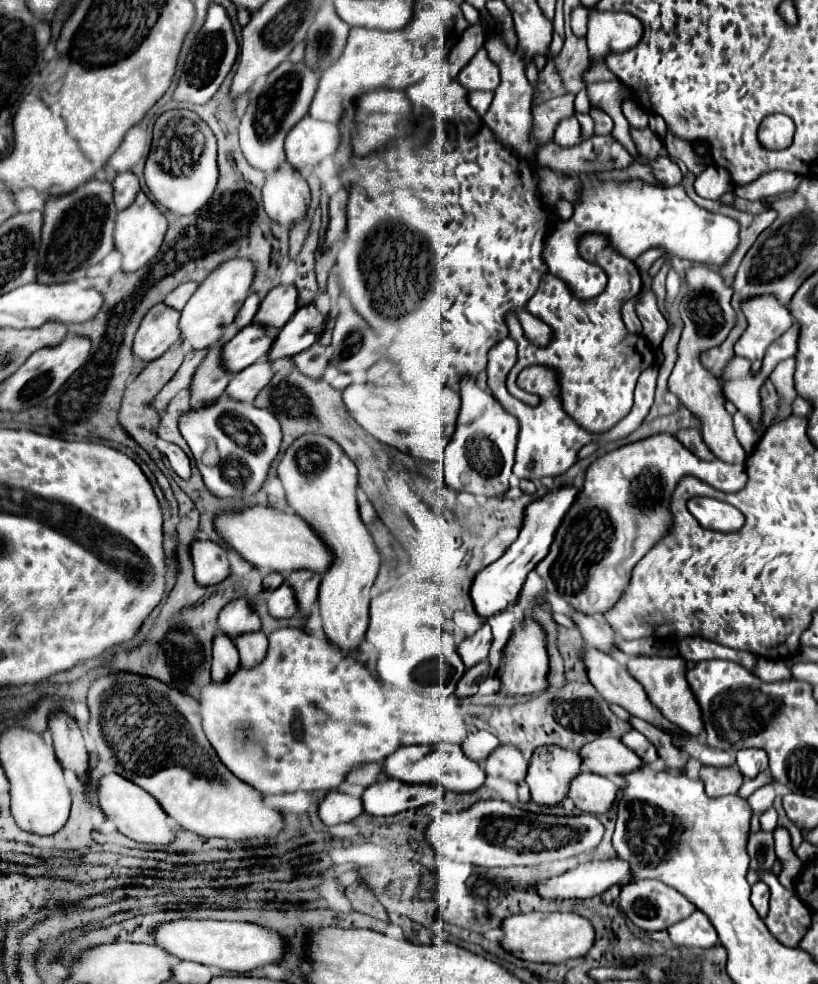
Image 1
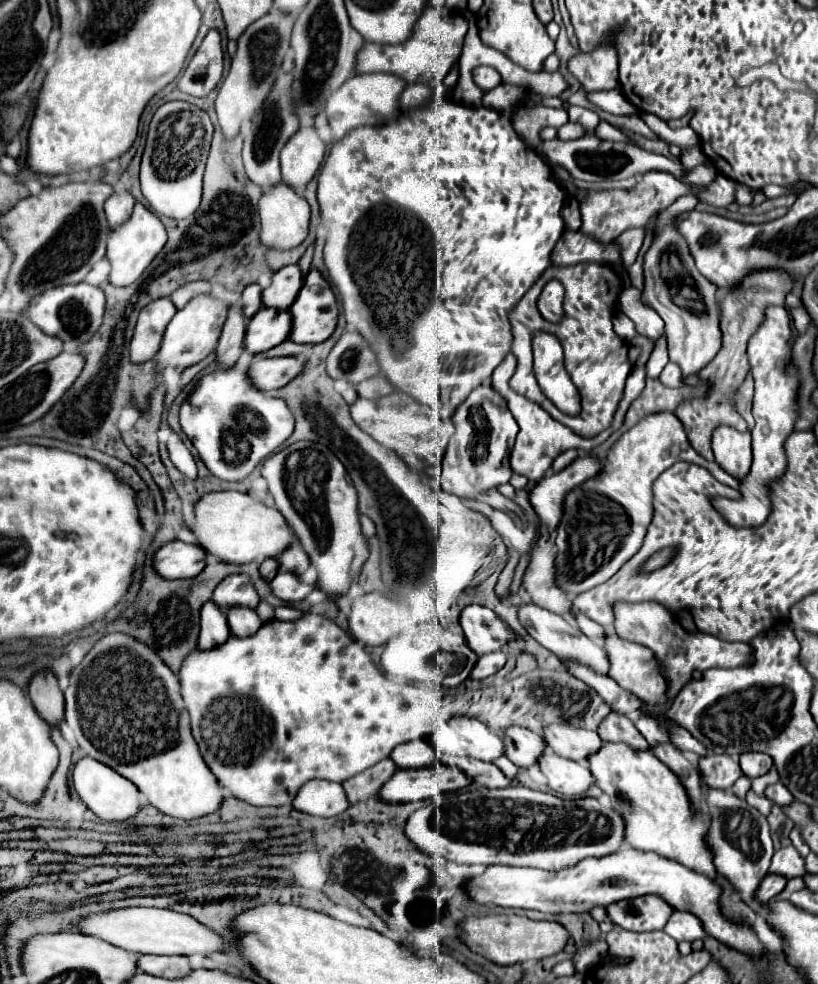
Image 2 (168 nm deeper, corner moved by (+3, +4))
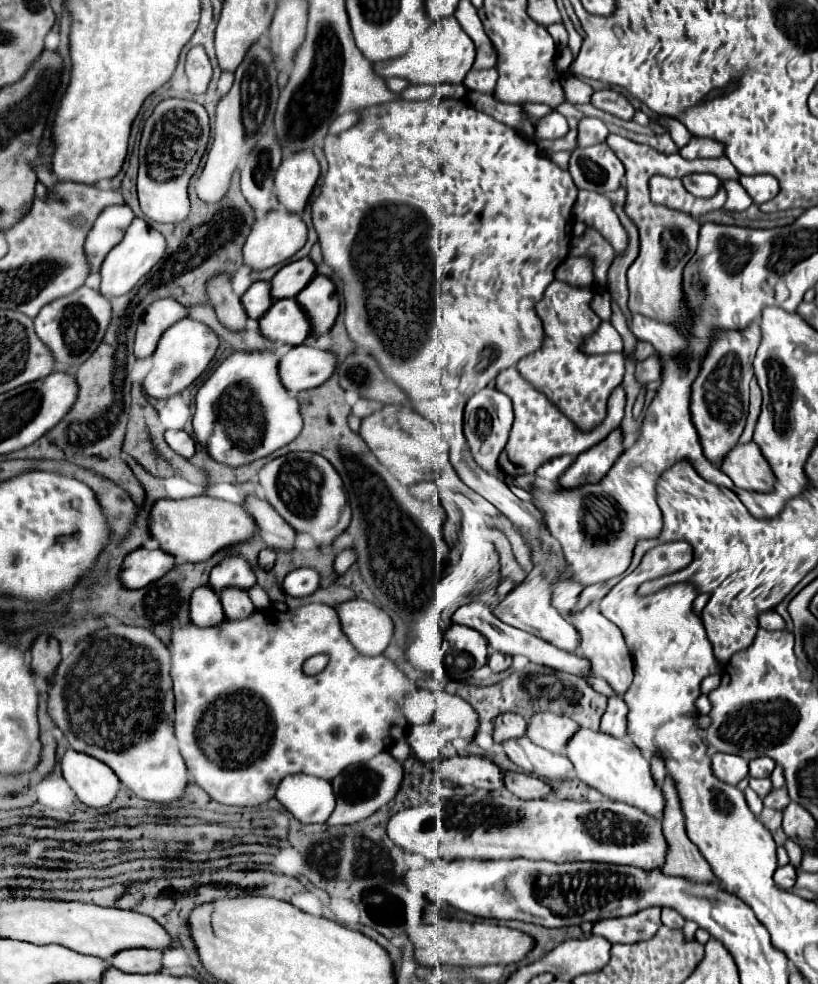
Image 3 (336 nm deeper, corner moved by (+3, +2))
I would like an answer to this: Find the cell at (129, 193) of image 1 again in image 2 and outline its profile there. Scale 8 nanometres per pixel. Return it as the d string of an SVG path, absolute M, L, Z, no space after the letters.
M115 191L107 201L105 201L105 213L107 213L107 221L109 227L117 227L121 225L133 211L135 199L129 191Z

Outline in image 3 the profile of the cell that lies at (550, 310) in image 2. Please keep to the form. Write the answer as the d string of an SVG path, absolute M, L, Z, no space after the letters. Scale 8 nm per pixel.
M439 95L427 99L427 101L403 101L395 99L393 103L383 103L375 107L367 107L359 111L361 119L355 127L349 131L343 131L339 135L327 135L325 137L325 157L329 163L329 171L323 183L323 191L317 197L317 201L311 205L313 211L313 227L319 235L319 245L325 257L325 263L335 269L337 277L345 283L345 305L347 309L357 313L359 321L365 321L371 333L377 337L375 347L371 347L373 357L379 361L383 371L409 395L411 407L432 421L433 425L439 427L443 439L449 443L449 457L451 465L455 467L459 479L471 487L475 493L479 493L483 499L493 503L505 517L509 517L511 523L521 527L521 533L525 541L531 547L533 557L539 557L543 561L541 575L549 577L555 581L563 571L563 555L559 545L553 545L547 535L543 535L543 523L541 523L541 513L525 501L519 501L509 487L493 477L491 473L483 471L471 457L471 451L465 443L463 435L463 409L465 403L469 401L471 395L475 395L479 389L483 389L489 381L493 381L503 369L515 367L517 361L533 351L537 351L543 343L543 325L541 319L535 313L535 303L543 297L545 289L553 283L555 279L555 269L559 263L567 257L569 253L569 241L571 241L571 229L573 229L573 217L571 217L571 207L577 199L577 187L569 175L569 171L561 169L555 165L551 159L543 157L539 147L531 141L519 135L515 129L509 125L503 125L495 121L493 117L473 109L465 99L443 99Z

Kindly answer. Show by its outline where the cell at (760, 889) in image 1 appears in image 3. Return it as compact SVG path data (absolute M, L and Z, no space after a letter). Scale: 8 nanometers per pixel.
M791 863L785 865L785 867L777 867L777 871L775 871L777 887L791 889L795 885L795 879L797 879L797 871L795 871L795 867Z

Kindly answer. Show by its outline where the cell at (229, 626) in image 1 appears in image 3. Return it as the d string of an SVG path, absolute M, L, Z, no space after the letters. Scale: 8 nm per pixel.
M227 555L219 565L211 569L209 585L221 593L225 587L239 587L243 591L255 585L255 573L241 555Z

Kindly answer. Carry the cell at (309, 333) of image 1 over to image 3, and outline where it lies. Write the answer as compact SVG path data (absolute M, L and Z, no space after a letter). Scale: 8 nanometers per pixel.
M315 275L311 283L297 295L297 301L311 319L313 335L323 335L333 327L339 313L339 297L329 277Z

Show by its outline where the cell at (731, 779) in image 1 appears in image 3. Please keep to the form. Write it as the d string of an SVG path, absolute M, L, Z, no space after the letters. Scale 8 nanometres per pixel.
M715 753L713 755L713 773L729 785L737 785L741 779L745 779L749 775L749 761L741 759L739 755Z

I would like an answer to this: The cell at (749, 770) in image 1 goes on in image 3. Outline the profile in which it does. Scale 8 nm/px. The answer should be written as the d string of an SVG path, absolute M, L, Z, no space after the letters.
M759 757L749 763L749 775L751 777L769 777L775 769L775 761L769 757Z

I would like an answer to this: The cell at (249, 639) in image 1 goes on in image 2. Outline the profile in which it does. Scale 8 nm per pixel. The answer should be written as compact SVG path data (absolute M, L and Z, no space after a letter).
M233 607L227 611L227 621L231 627L231 633L235 637L251 637L257 629L261 629L261 619L253 609L247 607Z

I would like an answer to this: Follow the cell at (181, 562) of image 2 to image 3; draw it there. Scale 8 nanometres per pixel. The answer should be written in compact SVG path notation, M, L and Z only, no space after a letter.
M135 549L125 555L119 581L125 589L143 589L163 577L173 565L175 559L161 549Z

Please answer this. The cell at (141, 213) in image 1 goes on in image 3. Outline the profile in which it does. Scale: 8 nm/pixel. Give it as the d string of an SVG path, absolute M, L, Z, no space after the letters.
M133 219L133 223L125 231L123 241L107 253L101 265L101 295L107 299L113 299L131 291L133 285L143 275L147 275L151 267L163 257L163 253L165 253L165 237L157 229L149 227L143 219Z

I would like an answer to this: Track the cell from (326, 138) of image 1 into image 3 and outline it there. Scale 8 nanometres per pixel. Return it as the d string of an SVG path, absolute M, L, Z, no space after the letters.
M299 151L283 159L275 173L275 193L279 203L287 211L299 215L309 201L319 179L319 171L319 163L311 151Z

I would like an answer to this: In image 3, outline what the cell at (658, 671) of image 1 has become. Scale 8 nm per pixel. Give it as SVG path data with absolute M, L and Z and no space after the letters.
M585 607L583 611L573 611L569 615L569 621L573 627L579 631L579 649L585 659L591 661L591 673L605 679L615 693L623 695L631 681L633 681L633 661L627 651L627 645L623 641L623 635L619 627L615 627L611 621L607 621L599 609L595 607Z

